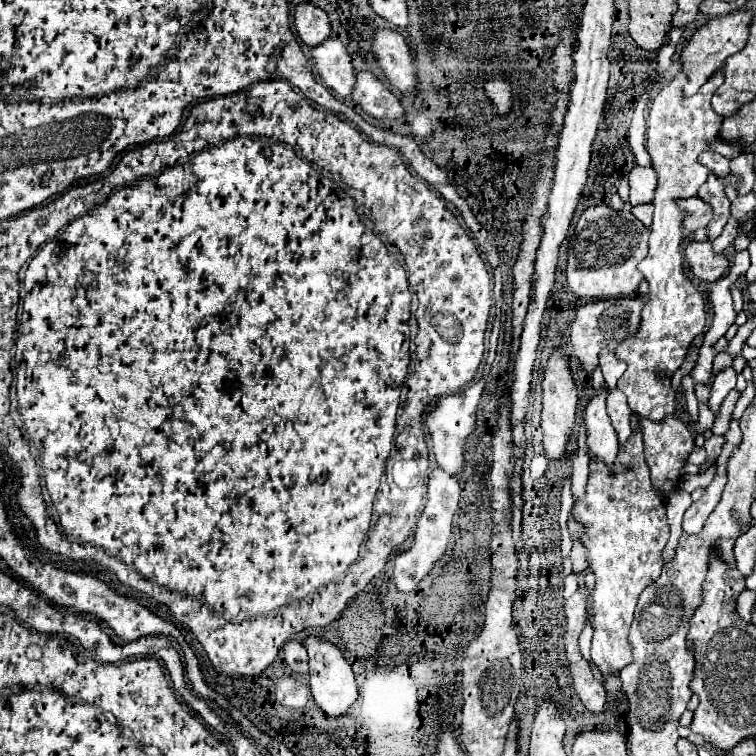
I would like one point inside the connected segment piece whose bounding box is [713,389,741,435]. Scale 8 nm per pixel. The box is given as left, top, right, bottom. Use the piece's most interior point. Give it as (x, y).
(721, 425)

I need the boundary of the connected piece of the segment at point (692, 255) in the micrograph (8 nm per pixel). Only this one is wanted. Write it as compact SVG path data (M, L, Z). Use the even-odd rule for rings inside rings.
M709 241L689 243L685 247L685 261L689 265L689 271L705 283L717 281L729 267L727 257L725 255L715 255Z

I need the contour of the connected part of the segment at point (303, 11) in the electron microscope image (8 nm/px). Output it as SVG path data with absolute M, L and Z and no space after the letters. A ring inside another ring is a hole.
M301 3L295 7L295 29L301 41L309 47L323 43L331 33L327 13L311 3Z

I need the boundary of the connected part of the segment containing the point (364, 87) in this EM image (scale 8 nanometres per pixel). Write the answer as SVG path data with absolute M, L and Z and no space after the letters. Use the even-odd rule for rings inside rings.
M369 71L357 73L357 81L355 81L355 87L353 87L351 99L367 115L371 115L379 121L399 119L403 115L401 101L383 85L383 81L379 81Z

